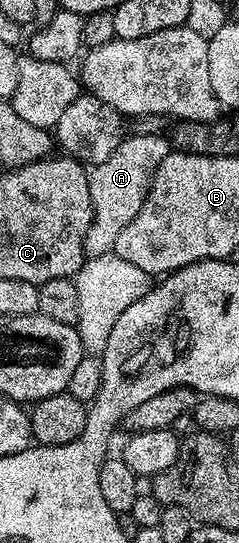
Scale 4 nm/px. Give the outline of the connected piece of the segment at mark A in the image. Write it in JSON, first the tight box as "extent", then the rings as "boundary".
{"extent":[84,135,172,257],"boundary":[[[127,135],[119,142],[112,154],[105,158],[104,162],[93,165],[89,169],[94,217],[88,226],[88,234],[84,238],[87,257],[114,251],[116,238],[120,238],[124,226],[128,226],[128,222],[132,222],[132,218],[136,218],[136,214],[140,214],[152,178],[156,174],[160,162],[164,162],[164,158],[171,151],[172,145],[165,135]]]}

